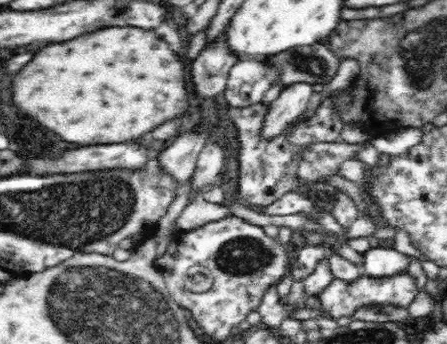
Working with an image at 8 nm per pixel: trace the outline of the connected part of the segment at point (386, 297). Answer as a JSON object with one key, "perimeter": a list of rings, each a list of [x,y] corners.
{"perimeter":[[[362,274],[353,281],[333,278],[323,290],[317,294],[322,307],[335,320],[341,316],[352,317],[358,308],[371,305],[385,305],[407,309],[418,294],[417,286],[409,274],[398,274],[392,277],[372,277]]]}

